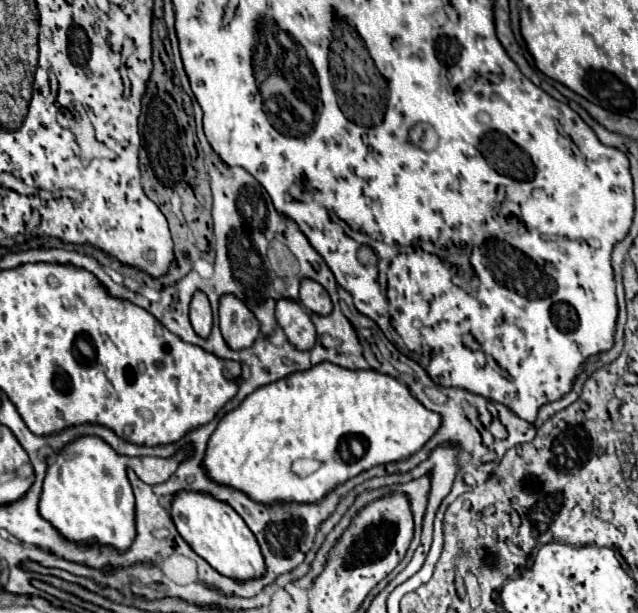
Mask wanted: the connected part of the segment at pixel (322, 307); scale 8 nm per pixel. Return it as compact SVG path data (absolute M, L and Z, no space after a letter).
M302 280L300 284L300 304L320 316L328 316L332 312L332 302L328 298L328 292L312 280Z

